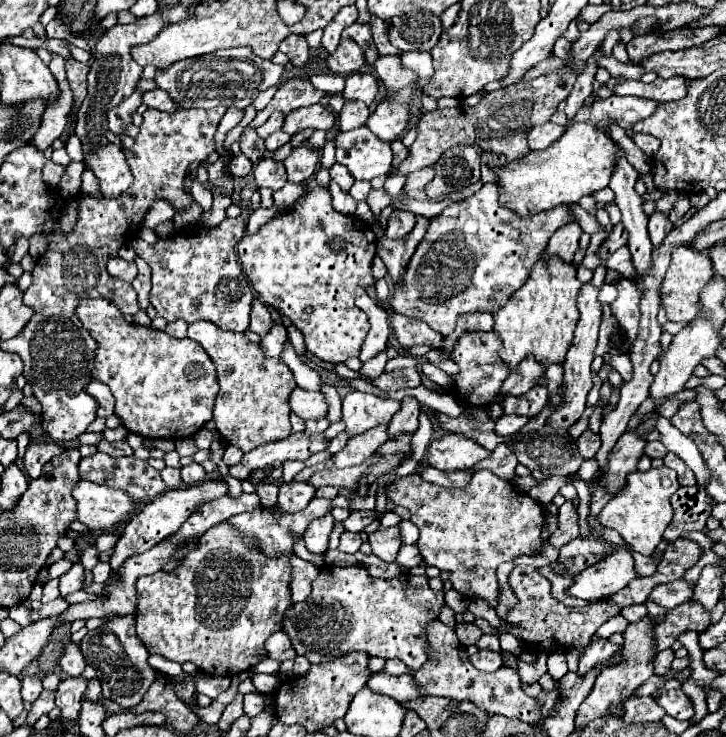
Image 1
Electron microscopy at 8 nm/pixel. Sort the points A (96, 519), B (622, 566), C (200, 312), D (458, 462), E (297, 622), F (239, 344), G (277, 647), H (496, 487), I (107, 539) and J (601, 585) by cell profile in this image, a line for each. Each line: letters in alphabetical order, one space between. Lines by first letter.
A
B J
C
D
E
F
G
H
I

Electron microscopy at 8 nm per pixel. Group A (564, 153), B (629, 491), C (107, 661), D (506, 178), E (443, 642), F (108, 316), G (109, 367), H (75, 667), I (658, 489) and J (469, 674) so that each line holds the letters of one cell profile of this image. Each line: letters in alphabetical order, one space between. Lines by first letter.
A D
B I
C
E J
F G
H

